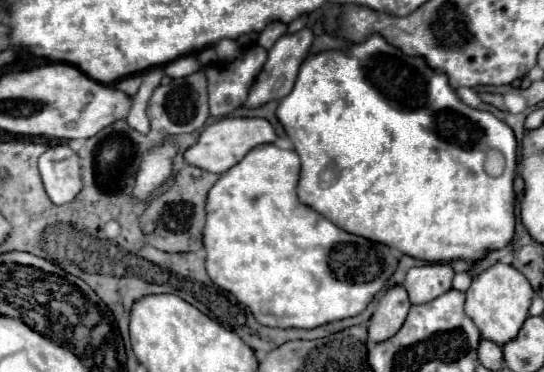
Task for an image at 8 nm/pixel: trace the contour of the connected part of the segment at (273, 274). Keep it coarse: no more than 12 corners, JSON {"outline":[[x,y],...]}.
{"outline":[[255,146],[209,190],[205,268],[275,328],[357,316],[385,244],[301,204]]}

